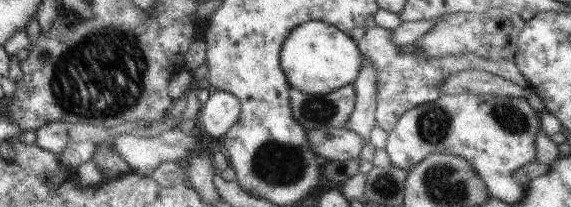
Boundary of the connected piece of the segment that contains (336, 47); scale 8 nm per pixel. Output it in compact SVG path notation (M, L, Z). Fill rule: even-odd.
M310 20L292 30L281 47L280 67L293 89L311 95L334 93L358 79L363 57L347 33L329 23Z

